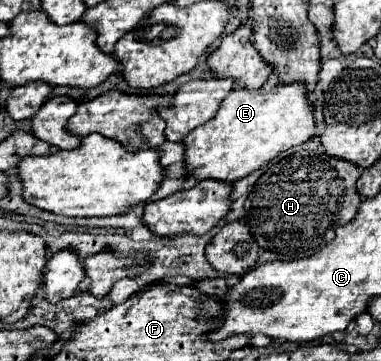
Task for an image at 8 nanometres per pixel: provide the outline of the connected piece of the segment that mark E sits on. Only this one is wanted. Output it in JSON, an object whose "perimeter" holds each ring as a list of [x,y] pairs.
{"perimeter":[[[275,85],[269,93],[263,89],[235,89],[219,107],[217,115],[193,129],[185,139],[185,169],[197,181],[217,179],[235,183],[259,167],[267,165],[279,153],[309,141],[317,131],[313,105],[309,103],[305,85]]]}

